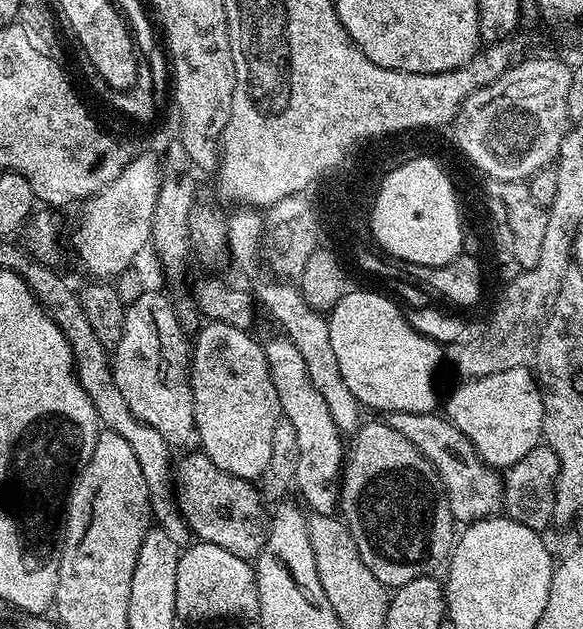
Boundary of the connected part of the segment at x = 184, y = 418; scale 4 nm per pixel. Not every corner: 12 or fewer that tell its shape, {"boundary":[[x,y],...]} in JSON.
{"boundary":[[146,289],[112,347],[116,389],[171,449],[196,435],[175,304]]}

